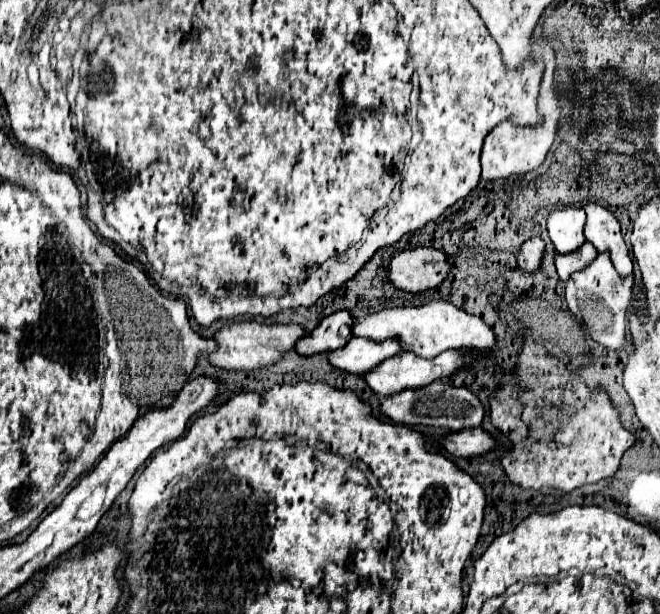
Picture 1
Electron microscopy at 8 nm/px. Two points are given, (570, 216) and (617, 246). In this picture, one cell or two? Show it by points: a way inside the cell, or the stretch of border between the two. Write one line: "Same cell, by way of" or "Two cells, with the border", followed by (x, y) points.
Two cells, with the border (582, 207), (583, 211), (585, 211), (586, 213), (586, 221), (583, 229), (583, 235), (585, 236), (586, 240)

